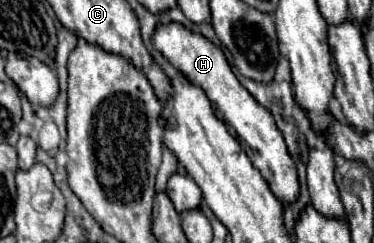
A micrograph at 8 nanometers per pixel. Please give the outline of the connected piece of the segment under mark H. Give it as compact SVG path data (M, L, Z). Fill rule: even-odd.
M180 23L156 27L152 43L192 85L198 85L206 93L212 107L216 109L216 117L226 125L228 133L240 141L254 167L268 181L272 193L282 203L294 203L300 195L300 183L296 175L296 163L292 163L292 157L288 155L284 137L280 135L280 131L276 131L272 115L268 115L268 111L264 111L264 107L260 107L260 103L256 103L256 99L252 99L252 95L240 85L222 49L210 43L206 37L190 33Z

